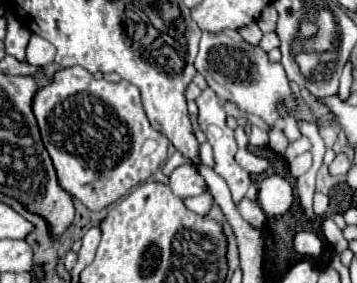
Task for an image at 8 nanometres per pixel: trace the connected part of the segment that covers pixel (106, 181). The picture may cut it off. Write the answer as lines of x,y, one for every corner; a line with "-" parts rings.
81,66
61,68
53,74
53,80
39,88
33,96
33,114
37,118
43,144
55,164
59,184
89,210
103,210
117,202
131,188
145,182
155,170
159,170
167,158
169,140
151,128
143,112
139,90
125,80
111,84
105,80
95,80
93,74

